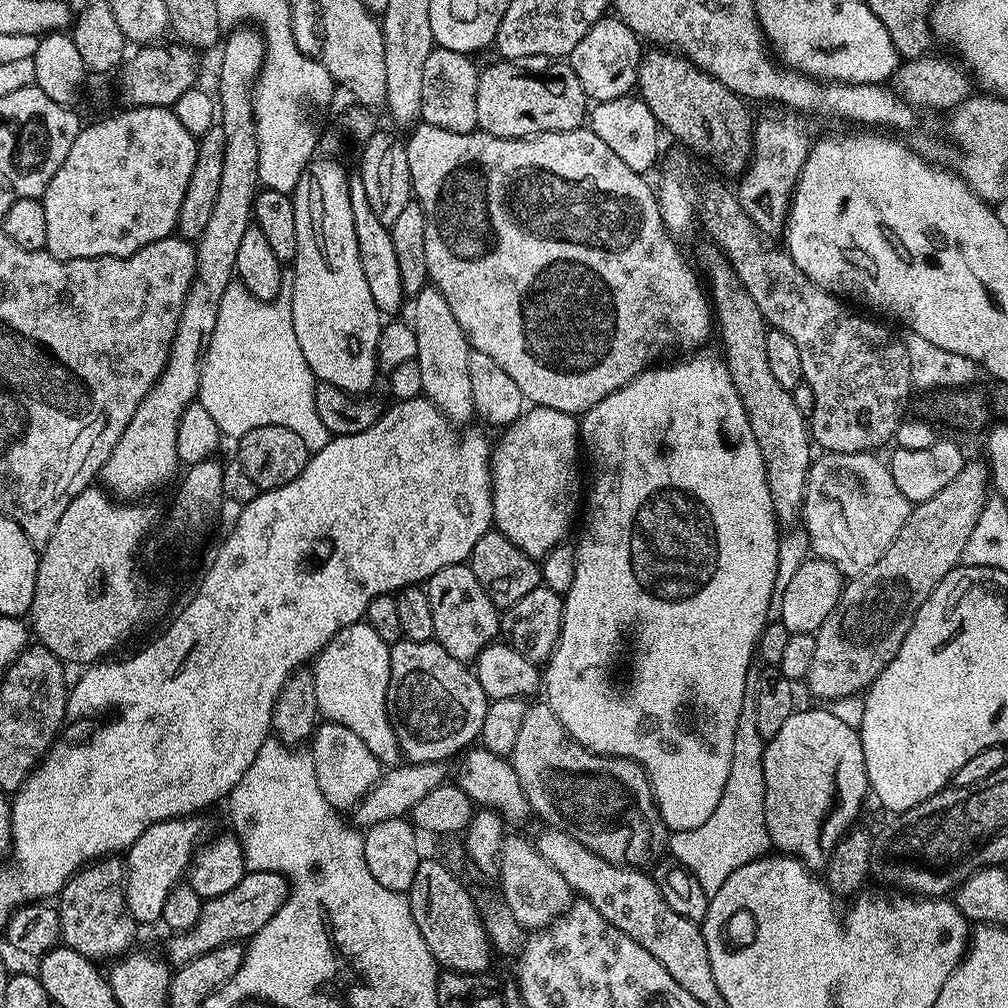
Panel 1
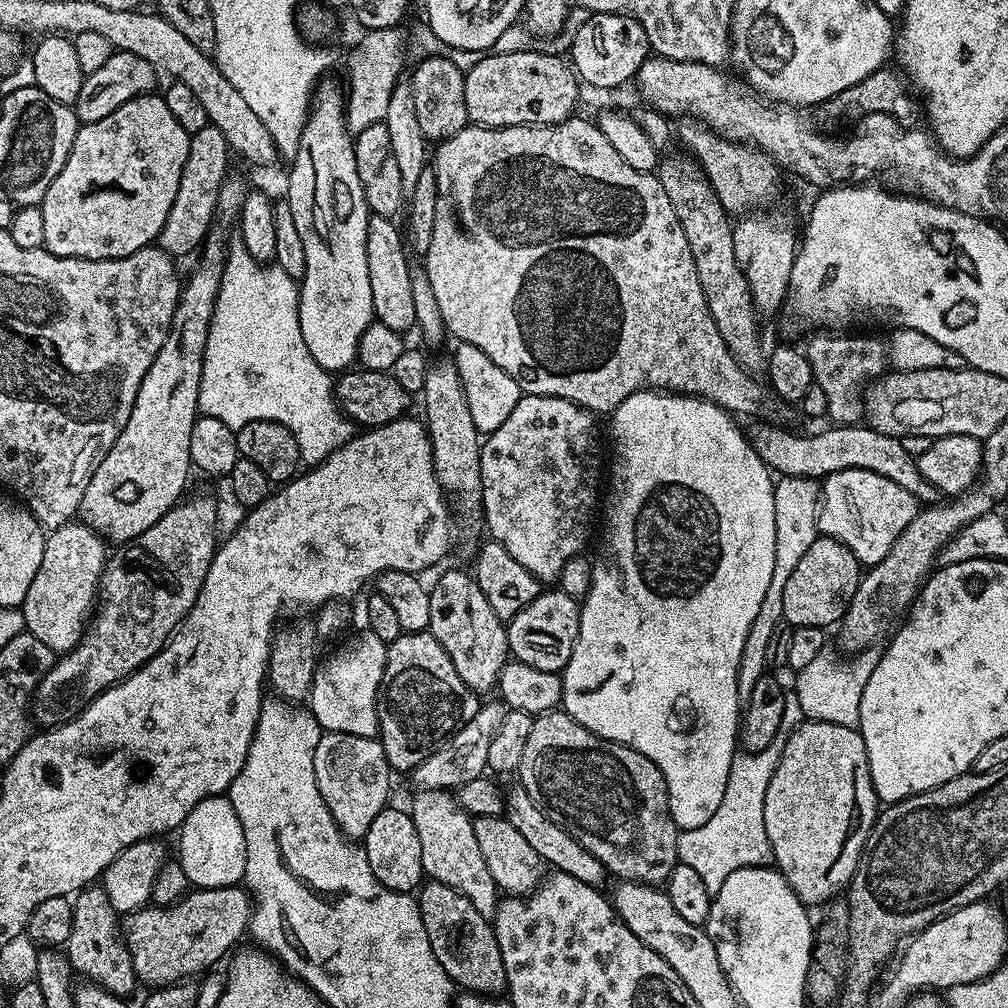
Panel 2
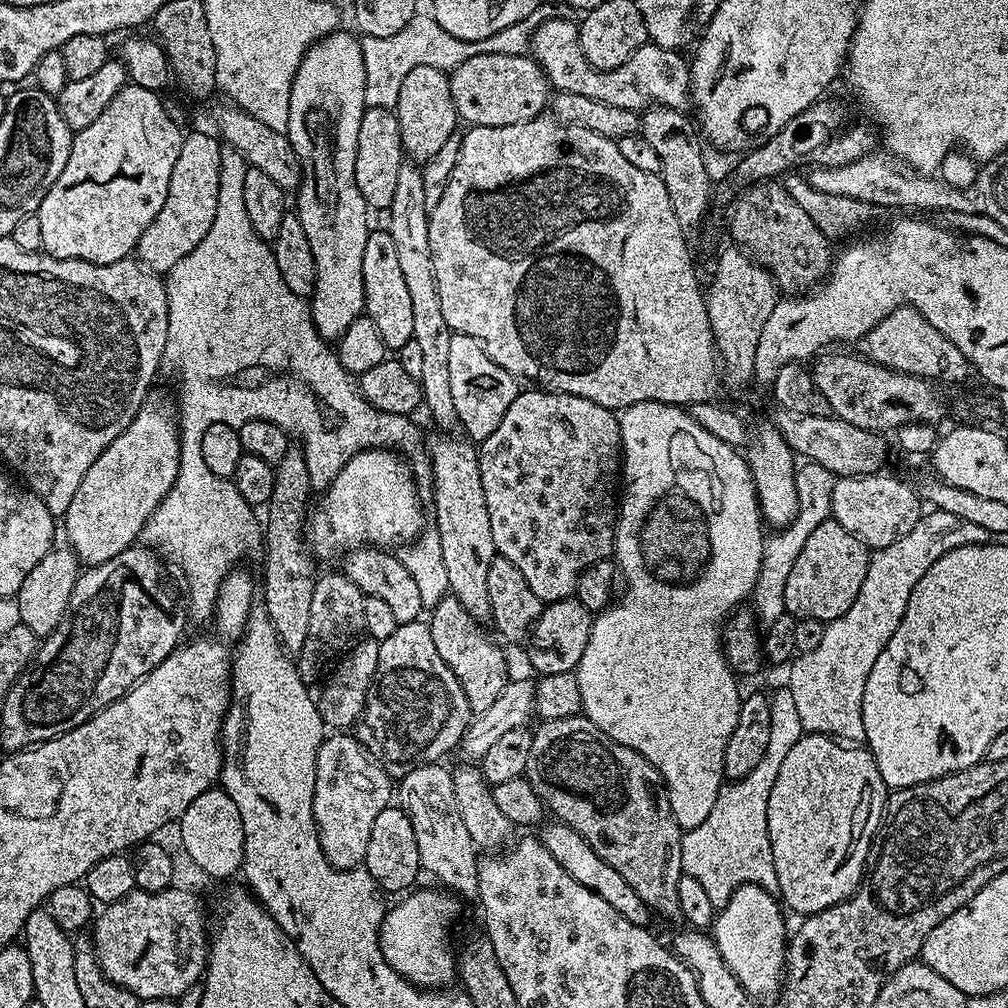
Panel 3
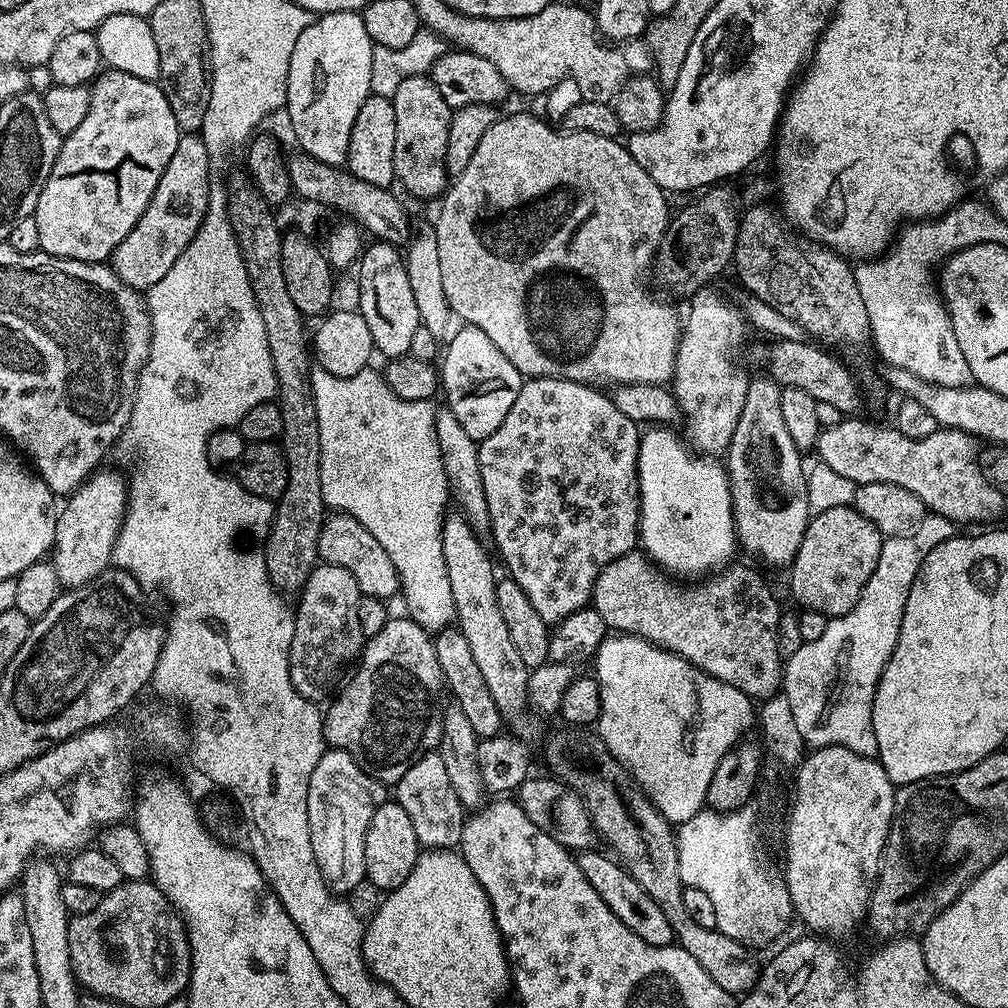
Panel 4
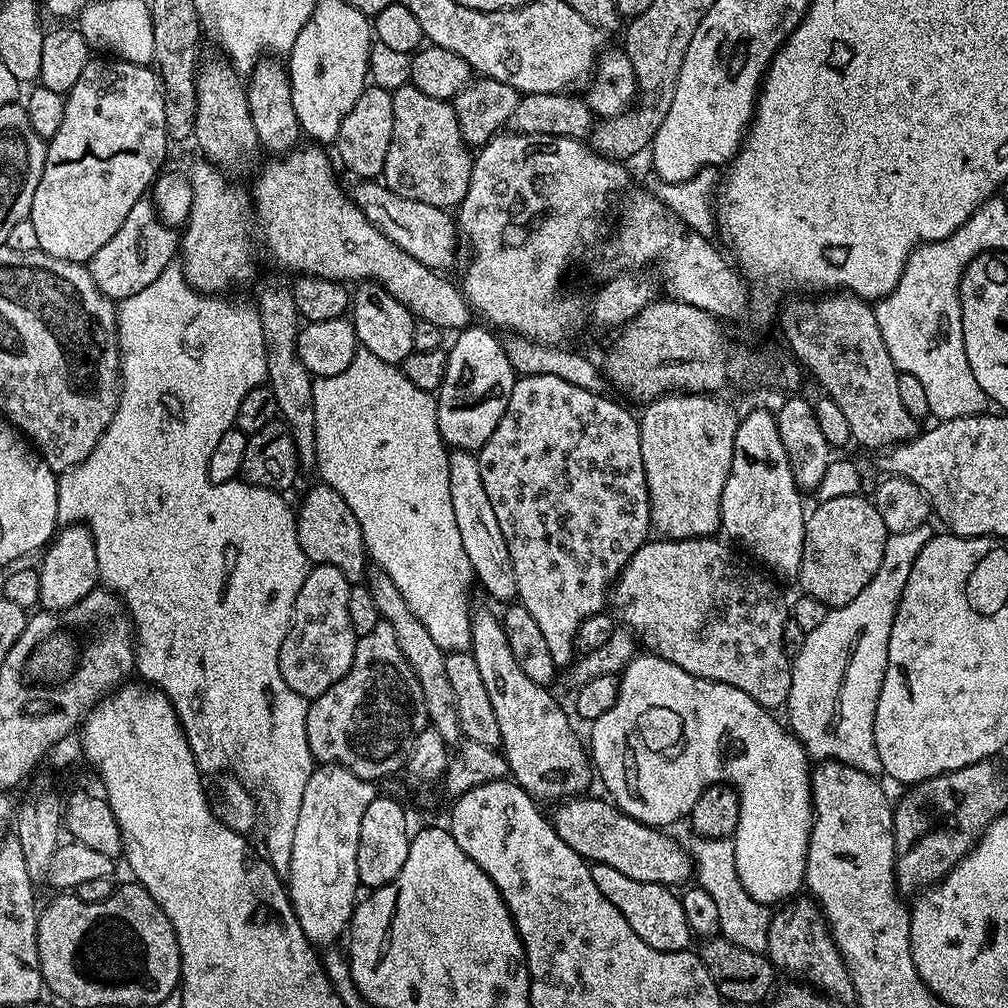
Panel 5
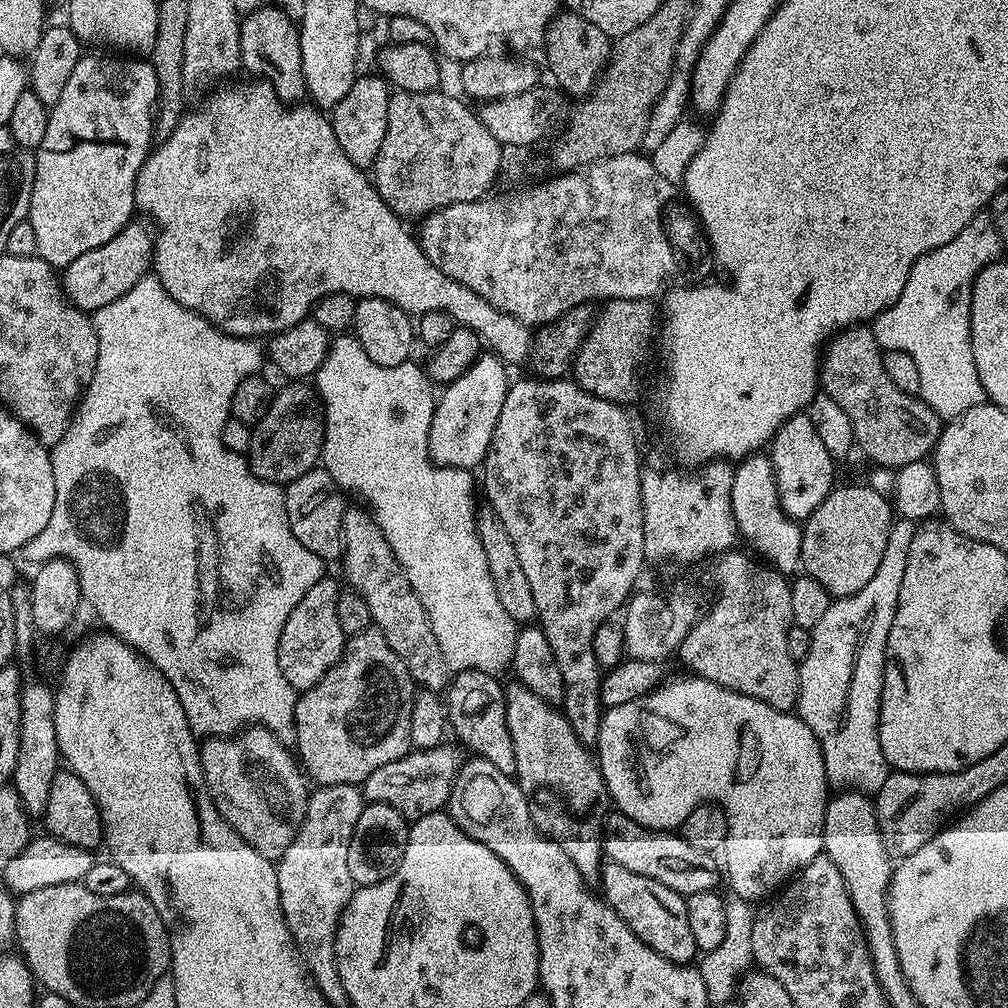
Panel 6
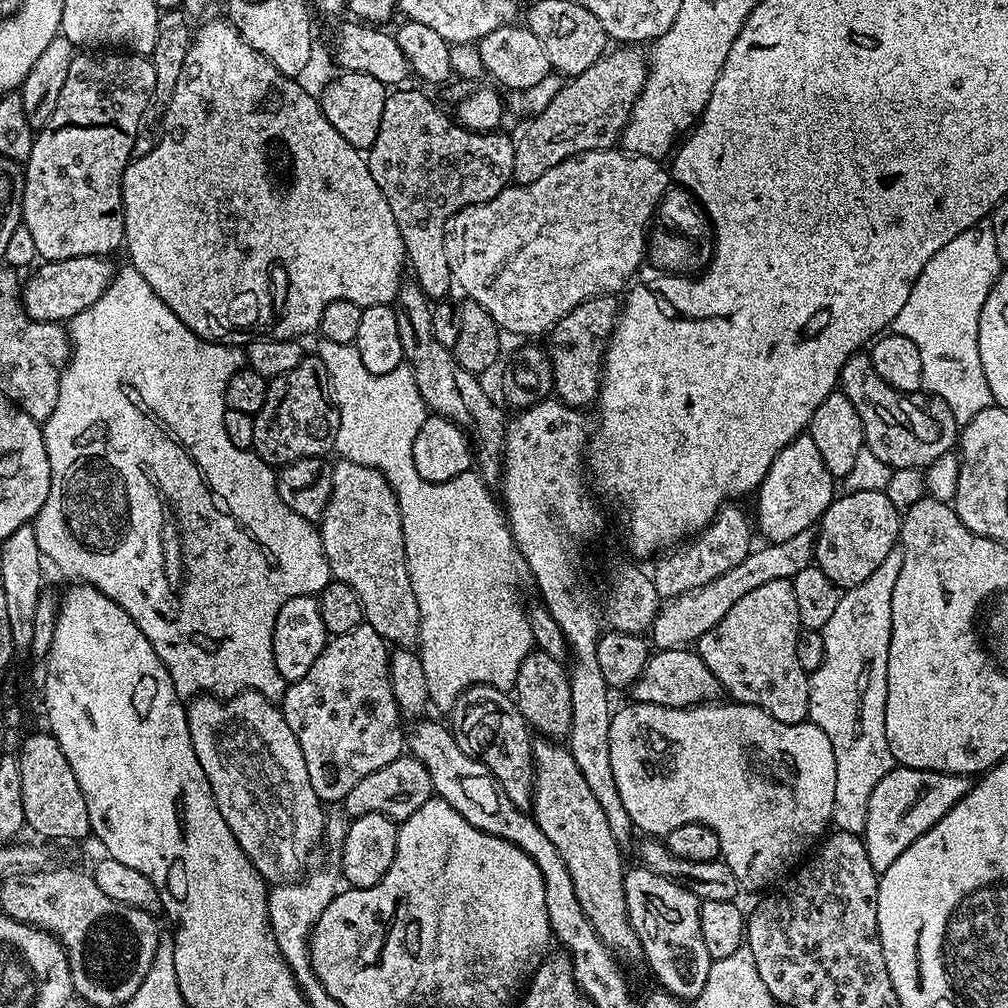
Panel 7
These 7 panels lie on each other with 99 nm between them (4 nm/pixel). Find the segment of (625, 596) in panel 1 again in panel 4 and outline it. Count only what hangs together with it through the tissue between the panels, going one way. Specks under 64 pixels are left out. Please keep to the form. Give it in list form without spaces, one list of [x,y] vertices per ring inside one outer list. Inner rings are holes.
[[[652,426],[640,438],[636,466],[636,487],[640,503],[638,544],[657,569],[663,570],[669,577],[692,582],[715,574],[733,563],[735,556],[732,555],[738,548],[734,494],[728,485],[725,465],[716,461],[719,459],[709,458],[704,454],[697,455],[682,439],[681,433],[674,431],[676,430],[668,426]],[[627,634],[609,635],[600,641],[600,647],[596,649],[596,655],[594,657],[595,664],[596,669],[594,669],[594,675],[596,685],[600,687],[598,735],[601,742],[608,747],[613,758],[636,779],[642,791],[650,798],[650,802],[668,819],[669,824],[678,826],[682,822],[694,818],[694,814],[698,814],[705,807],[706,790],[710,786],[710,778],[714,778],[714,770],[718,766],[718,762],[722,762],[724,755],[732,747],[740,743],[742,737],[747,733],[744,731],[751,724],[753,727],[753,701],[746,694],[742,694],[742,690],[734,690],[734,686],[726,686],[726,682],[718,682],[718,678],[706,674],[701,668],[695,668],[689,660],[675,656],[673,652],[666,652],[664,649],[654,646],[648,640],[644,640],[641,636],[630,636]]]

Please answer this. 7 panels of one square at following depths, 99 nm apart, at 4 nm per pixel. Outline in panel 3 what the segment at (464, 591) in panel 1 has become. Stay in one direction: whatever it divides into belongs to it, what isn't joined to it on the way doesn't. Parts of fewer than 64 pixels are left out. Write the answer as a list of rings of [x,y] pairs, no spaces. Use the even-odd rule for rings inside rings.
[[[451,594],[434,605],[430,616],[432,620],[427,621],[430,638],[434,638],[434,647],[442,657],[442,662],[446,662],[450,670],[454,670],[454,678],[458,678],[458,686],[462,686],[462,694],[466,694],[470,710],[473,714],[479,714],[482,710],[489,709],[510,679],[508,660],[499,648],[501,645],[488,637],[489,629],[481,621],[475,620],[466,606],[462,606],[462,602]]]

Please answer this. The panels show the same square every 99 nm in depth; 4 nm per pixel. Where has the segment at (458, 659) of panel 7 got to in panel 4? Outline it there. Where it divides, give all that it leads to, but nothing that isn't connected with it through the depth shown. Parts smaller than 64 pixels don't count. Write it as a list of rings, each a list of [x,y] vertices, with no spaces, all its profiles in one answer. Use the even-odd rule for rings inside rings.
[[[369,366],[358,370],[350,378],[338,378],[337,376],[328,376],[328,392],[320,393],[324,384],[318,378],[312,380],[312,390],[314,395],[314,410],[320,413],[321,421],[326,422],[326,430],[320,434],[320,453],[322,454],[322,498],[329,509],[336,512],[344,512],[347,516],[353,516],[374,538],[378,538],[378,543],[382,545],[382,550],[390,554],[390,562],[394,562],[394,570],[398,570],[400,579],[400,592],[404,596],[404,608],[409,620],[418,622],[430,634],[440,632],[442,629],[449,627],[456,619],[454,610],[454,594],[450,594],[450,582],[446,578],[446,558],[442,558],[442,526],[446,515],[446,507],[450,502],[450,489],[446,470],[442,466],[442,454],[438,450],[438,434],[434,434],[434,422],[436,421],[436,411],[432,400],[419,400],[410,402],[406,398],[398,398],[390,386],[386,386],[383,375],[379,371],[375,372],[375,367]]]

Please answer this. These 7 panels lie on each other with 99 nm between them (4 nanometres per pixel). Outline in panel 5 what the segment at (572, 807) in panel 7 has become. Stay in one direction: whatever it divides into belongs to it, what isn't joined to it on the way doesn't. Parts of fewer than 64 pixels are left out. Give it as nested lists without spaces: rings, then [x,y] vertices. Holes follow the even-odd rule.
[[[477,607],[472,613],[472,647],[470,649],[474,662],[478,662],[478,674],[482,674],[482,686],[490,697],[490,706],[494,706],[494,715],[498,718],[500,731],[500,748],[503,751],[511,779],[519,784],[533,800],[545,802],[563,802],[573,796],[587,793],[587,788],[594,784],[594,765],[590,759],[589,749],[580,741],[578,733],[572,729],[564,708],[548,693],[545,685],[534,682],[522,671],[522,666],[514,662],[510,651],[510,638],[506,638],[501,617],[488,608]]]

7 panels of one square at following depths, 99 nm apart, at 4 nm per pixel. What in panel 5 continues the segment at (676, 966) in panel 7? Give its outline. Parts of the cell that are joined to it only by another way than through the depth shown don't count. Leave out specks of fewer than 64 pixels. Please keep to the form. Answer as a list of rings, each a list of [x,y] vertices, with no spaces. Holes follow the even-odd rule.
[[[592,864],[594,886],[602,890],[606,902],[610,906],[618,906],[622,918],[630,922],[630,930],[646,942],[646,946],[654,946],[654,950],[663,952],[682,952],[693,943],[694,937],[686,922],[686,914],[682,910],[679,895],[671,887],[650,882],[634,882],[634,878],[626,878],[626,874],[614,870],[614,866]]]

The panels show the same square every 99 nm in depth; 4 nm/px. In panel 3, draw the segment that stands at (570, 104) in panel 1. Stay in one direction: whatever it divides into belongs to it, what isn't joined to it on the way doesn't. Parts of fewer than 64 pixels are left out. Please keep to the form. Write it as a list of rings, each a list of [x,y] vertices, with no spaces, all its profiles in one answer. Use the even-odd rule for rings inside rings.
[[[479,54],[469,58],[450,72],[450,96],[456,107],[456,115],[468,126],[514,126],[518,122],[533,120],[541,115],[548,104],[550,85],[548,75],[540,68],[540,63],[531,55],[511,56],[510,54]]]

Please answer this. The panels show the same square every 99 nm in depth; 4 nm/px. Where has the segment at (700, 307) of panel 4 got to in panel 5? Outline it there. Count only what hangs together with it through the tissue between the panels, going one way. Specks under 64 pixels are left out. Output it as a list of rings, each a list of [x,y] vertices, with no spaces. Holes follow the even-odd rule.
[[[673,390],[666,396],[660,396],[656,400],[647,401],[643,405],[644,413],[639,413],[640,437],[642,438],[642,466],[646,470],[646,486],[648,487],[648,501],[652,507],[652,528],[661,537],[670,540],[694,540],[701,536],[712,536],[715,528],[721,527],[720,503],[722,502],[722,490],[728,485],[730,474],[730,462],[736,460],[736,431],[741,422],[741,417],[724,400],[716,400],[715,395],[701,394],[699,392],[687,392],[684,390]]]

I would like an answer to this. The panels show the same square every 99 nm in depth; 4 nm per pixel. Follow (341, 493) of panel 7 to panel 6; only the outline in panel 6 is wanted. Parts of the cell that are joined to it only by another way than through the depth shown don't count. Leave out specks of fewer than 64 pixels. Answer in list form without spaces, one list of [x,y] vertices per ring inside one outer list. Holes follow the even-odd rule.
[[[349,507],[345,511],[340,531],[340,539],[344,542],[342,565],[352,583],[349,584],[351,591],[366,598],[373,625],[380,629],[386,642],[390,642],[390,650],[402,658],[406,670],[412,675],[413,685],[429,692],[443,693],[450,683],[450,669],[442,658],[442,650],[438,650],[438,638],[434,638],[426,610],[418,594],[414,594],[414,586],[410,586],[398,558],[372,519],[371,511],[361,508]]]

